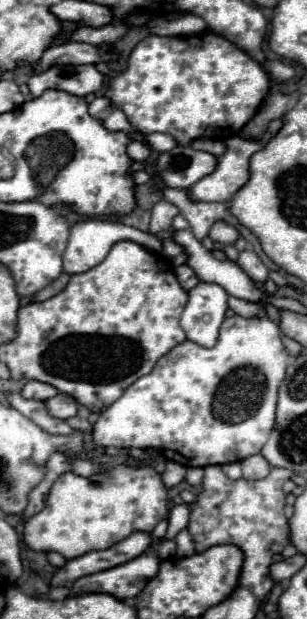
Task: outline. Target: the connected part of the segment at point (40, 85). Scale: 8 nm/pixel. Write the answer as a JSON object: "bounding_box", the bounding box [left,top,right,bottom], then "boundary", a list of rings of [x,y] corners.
{"bounding_box":[27,66,105,96],"boundary":[[[51,66],[49,70],[37,72],[29,78],[27,86],[33,96],[41,96],[45,90],[65,90],[73,96],[87,96],[101,90],[105,76],[93,66]]]}

